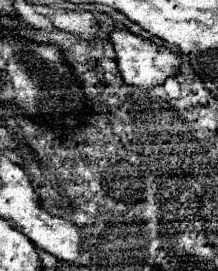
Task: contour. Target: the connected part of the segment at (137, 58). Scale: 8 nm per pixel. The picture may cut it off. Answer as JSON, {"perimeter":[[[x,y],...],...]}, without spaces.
{"perimeter":[[[113,29],[113,33],[109,35],[109,41],[115,47],[115,61],[119,67],[119,73],[123,75],[123,81],[129,85],[139,85],[139,87],[155,87],[159,83],[163,83],[167,77],[177,75],[177,67],[179,67],[179,57],[177,53],[169,51],[167,47],[161,47],[153,41],[147,41],[139,35],[133,35],[127,29]]]}

